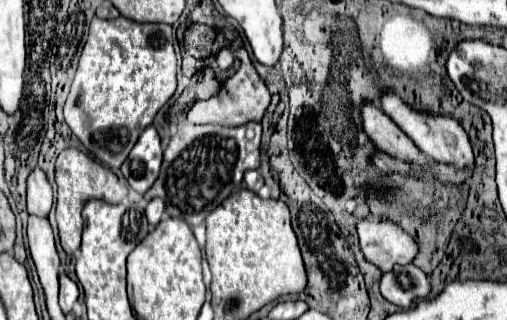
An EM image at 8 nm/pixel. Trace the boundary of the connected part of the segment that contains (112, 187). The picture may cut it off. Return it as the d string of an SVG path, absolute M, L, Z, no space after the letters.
M67 148L59 154L55 164L55 180L57 180L57 226L59 226L59 242L67 254L75 254L81 246L81 230L83 230L83 218L81 210L87 200L105 200L109 204L119 204L127 198L129 188L119 182L119 178L101 162L93 160L85 152L77 148Z

